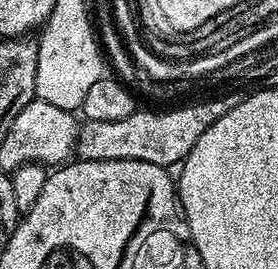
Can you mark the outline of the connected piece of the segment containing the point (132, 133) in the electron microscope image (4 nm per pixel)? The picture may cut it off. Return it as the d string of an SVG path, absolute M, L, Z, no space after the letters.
M231 94L224 95L219 100L203 100L200 104L187 104L184 108L171 108L168 112L143 112L137 110L129 114L129 118L121 118L118 122L93 122L86 121L79 130L79 142L77 145L77 156L81 160L136 160L137 162L153 162L157 166L170 169L174 166L182 165L183 160L197 146L197 138L217 122L237 103L236 97Z

